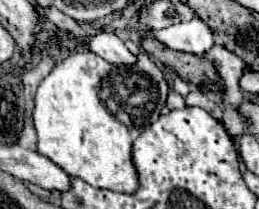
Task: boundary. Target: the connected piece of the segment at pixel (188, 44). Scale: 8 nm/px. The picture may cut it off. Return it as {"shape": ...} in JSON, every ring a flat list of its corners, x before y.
{"shape":[[193,18,189,22,181,22,163,30,151,30,151,34,171,50,191,52,199,56,207,54,215,44,215,32,201,18]]}

